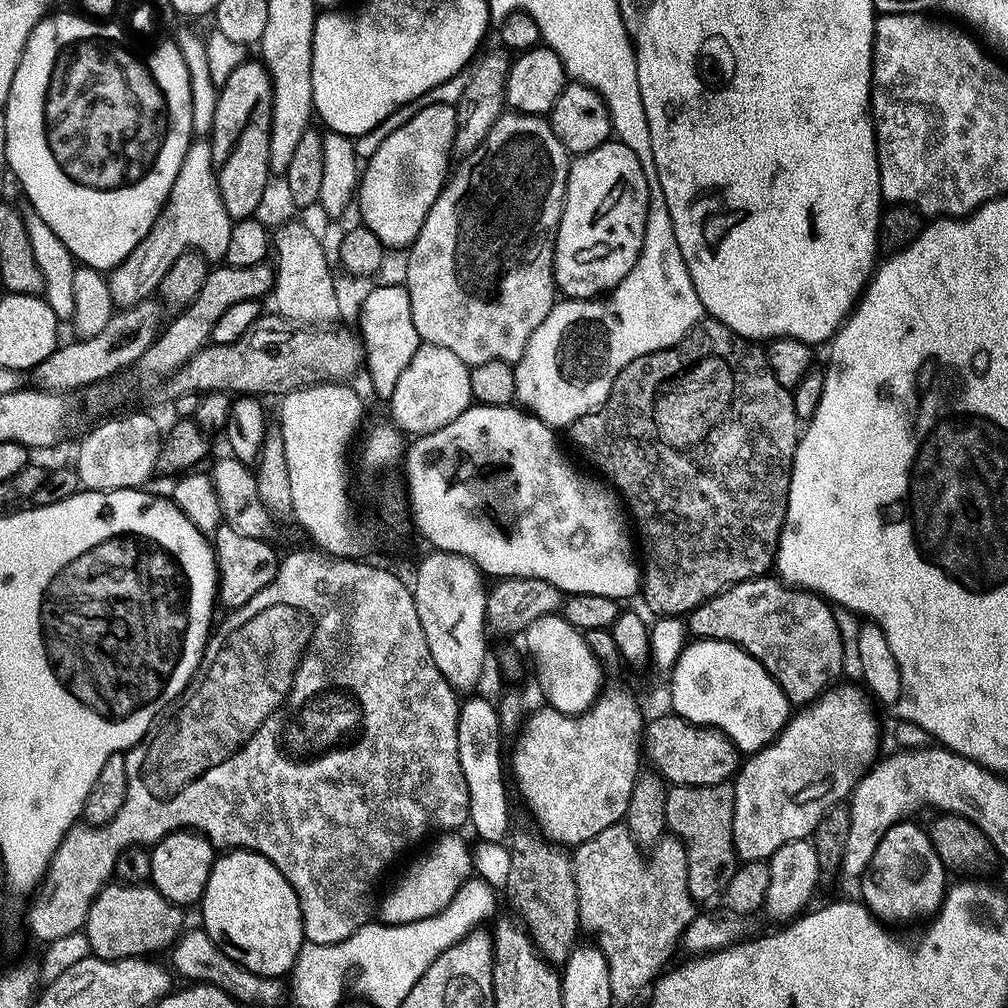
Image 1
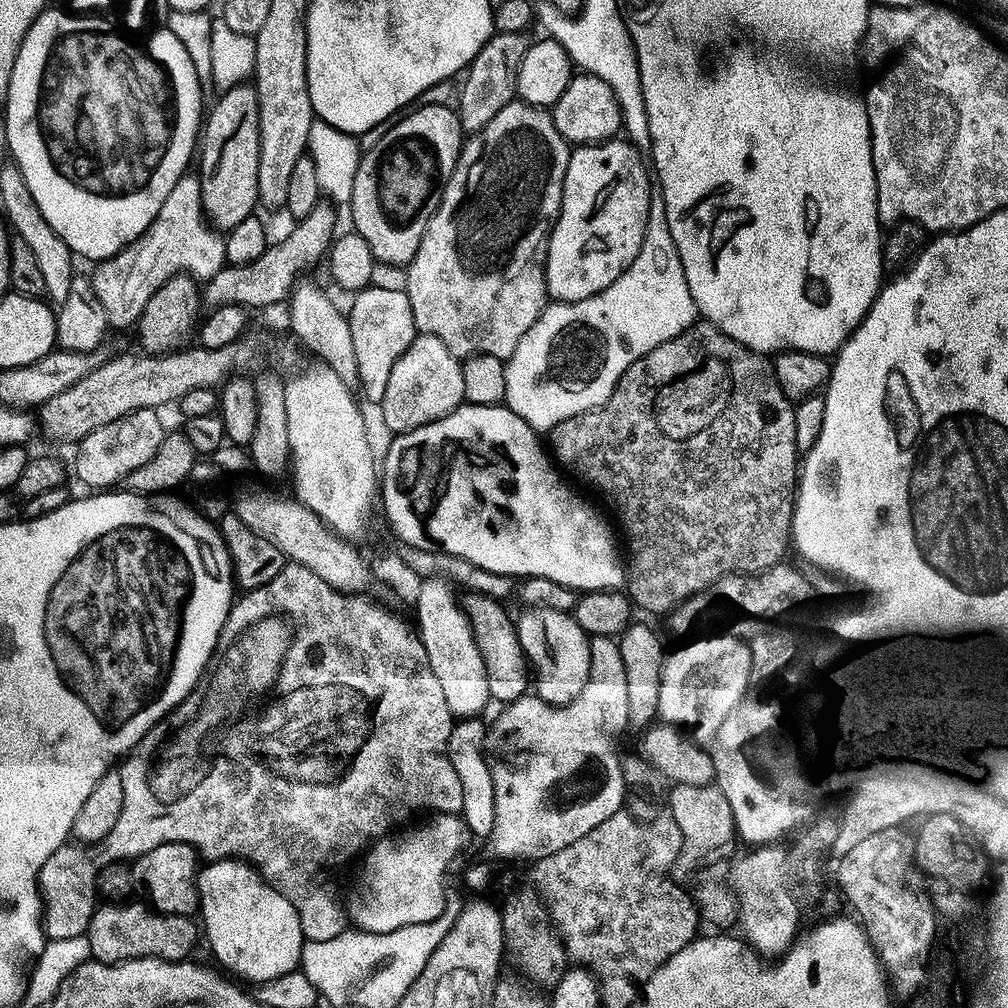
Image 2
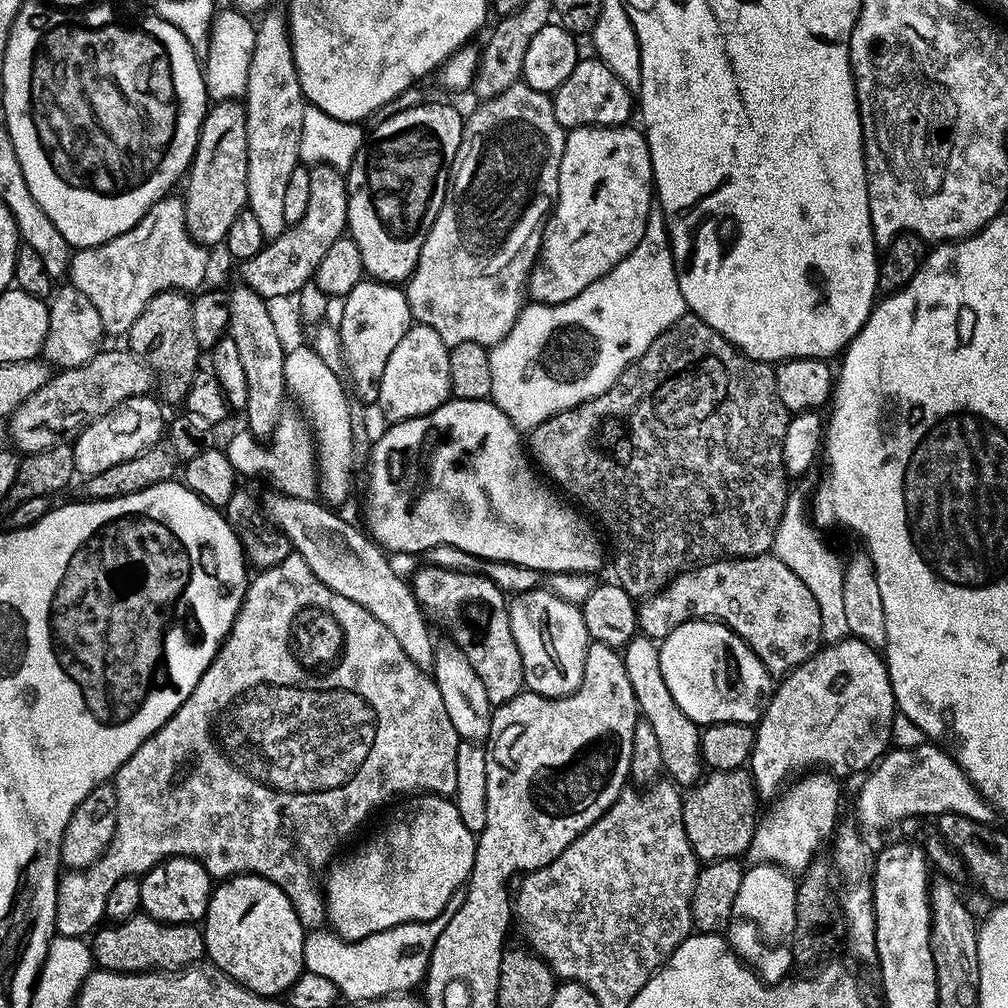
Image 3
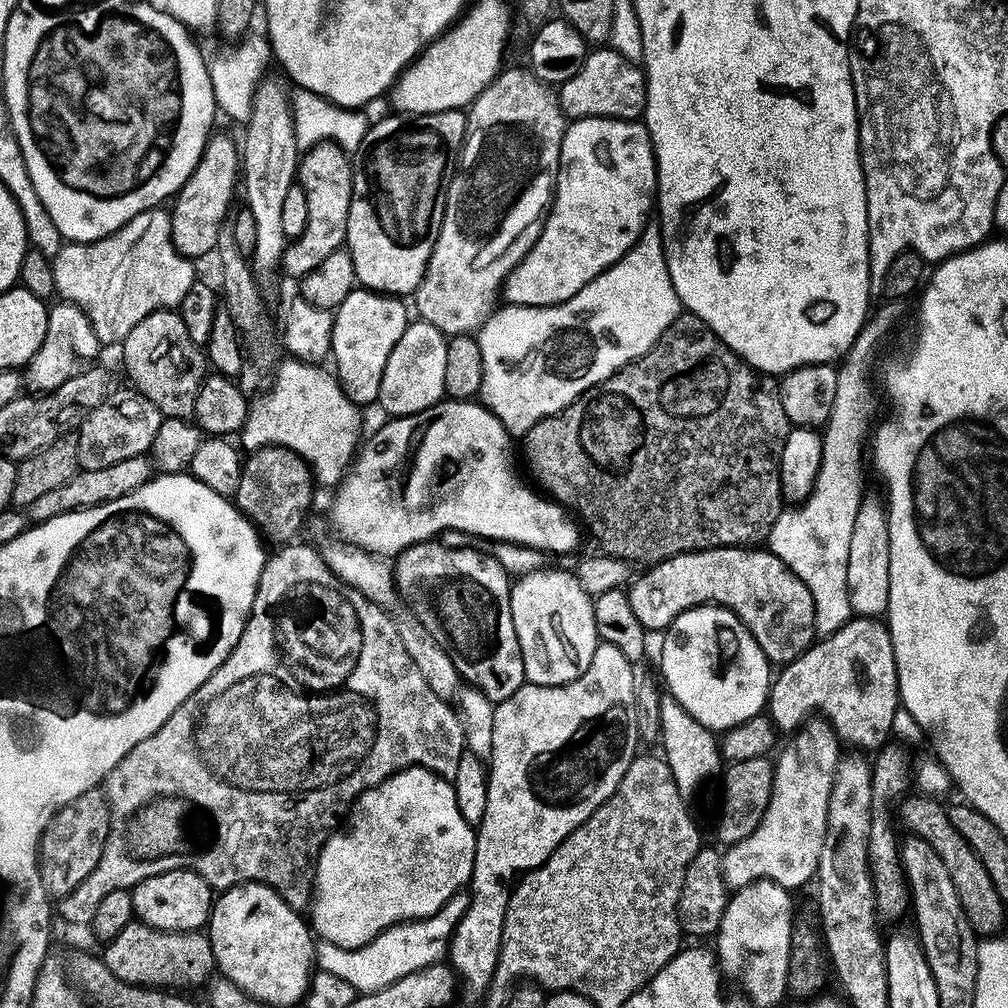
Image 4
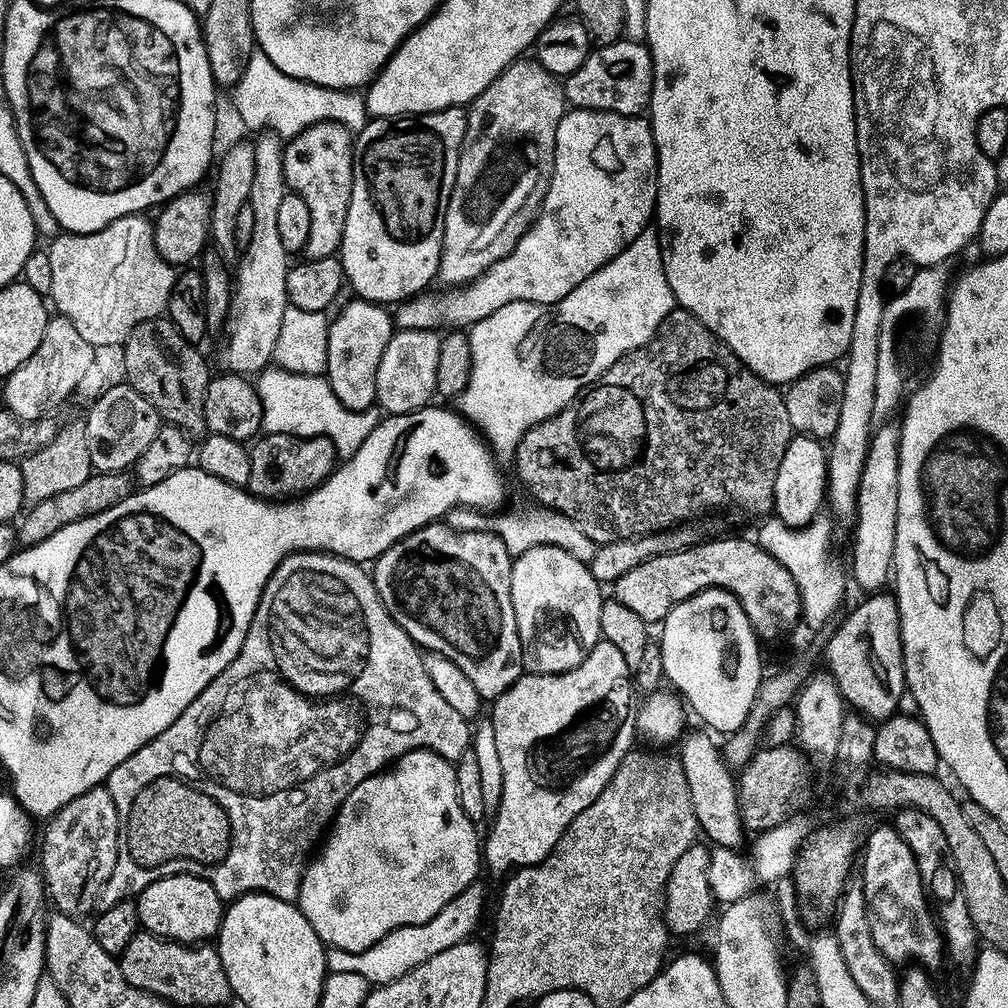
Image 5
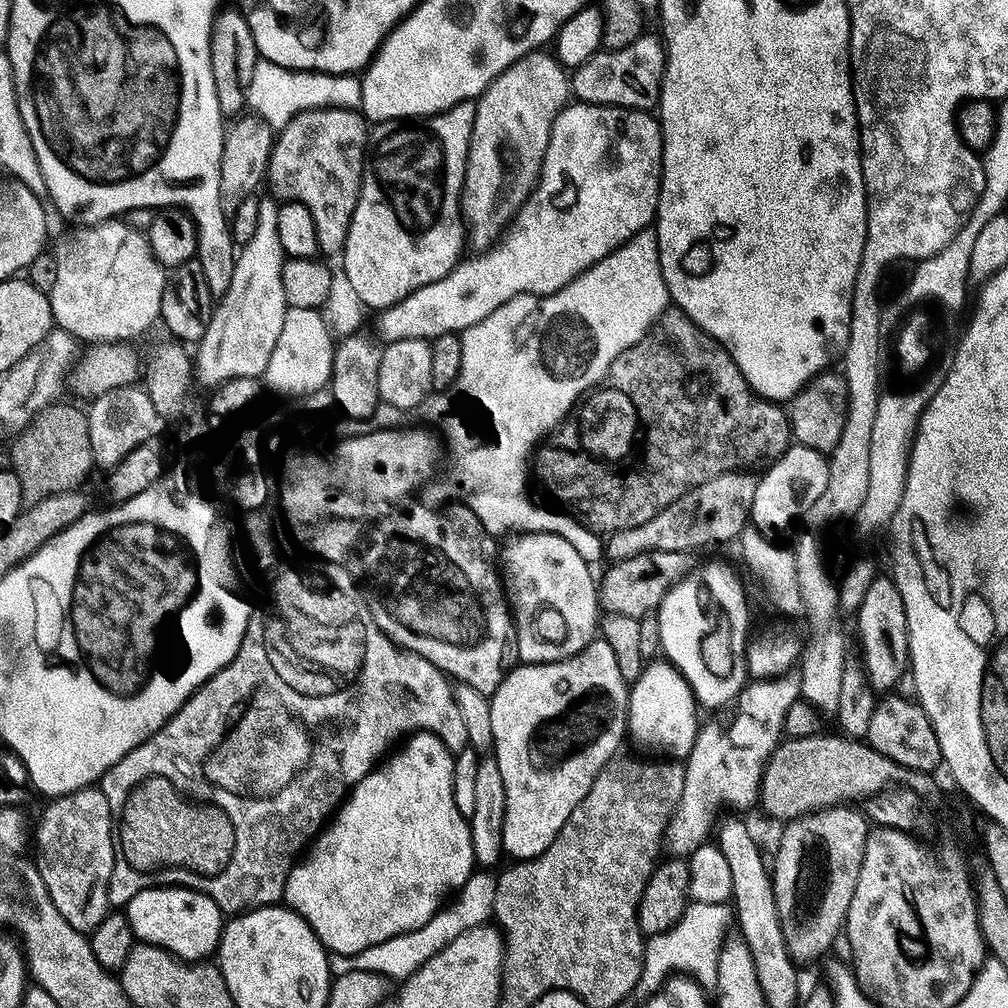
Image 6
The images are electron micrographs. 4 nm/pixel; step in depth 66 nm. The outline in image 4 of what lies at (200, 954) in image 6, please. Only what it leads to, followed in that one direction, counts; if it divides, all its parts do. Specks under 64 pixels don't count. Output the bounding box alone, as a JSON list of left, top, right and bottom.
[131,868,214,932]

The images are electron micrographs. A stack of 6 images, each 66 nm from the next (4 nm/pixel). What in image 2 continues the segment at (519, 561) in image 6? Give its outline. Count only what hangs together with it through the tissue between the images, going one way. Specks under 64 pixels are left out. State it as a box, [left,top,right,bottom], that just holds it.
[515,607,589,704]

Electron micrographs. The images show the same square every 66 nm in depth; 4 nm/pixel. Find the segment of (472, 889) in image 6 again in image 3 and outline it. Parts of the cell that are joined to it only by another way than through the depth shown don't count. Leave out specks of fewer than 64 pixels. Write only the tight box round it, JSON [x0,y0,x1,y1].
[304,890,466,1002]

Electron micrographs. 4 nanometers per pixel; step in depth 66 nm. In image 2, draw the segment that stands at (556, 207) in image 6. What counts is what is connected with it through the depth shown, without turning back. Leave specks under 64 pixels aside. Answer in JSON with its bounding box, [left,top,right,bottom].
[542,138,654,304]

